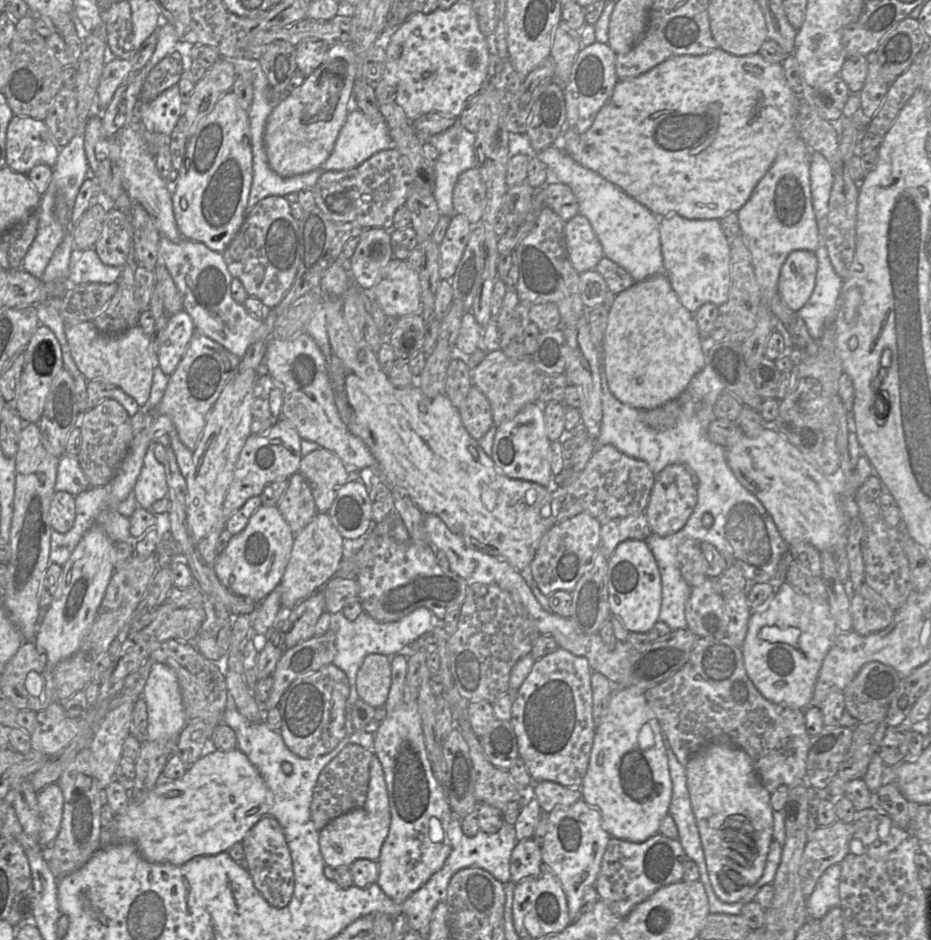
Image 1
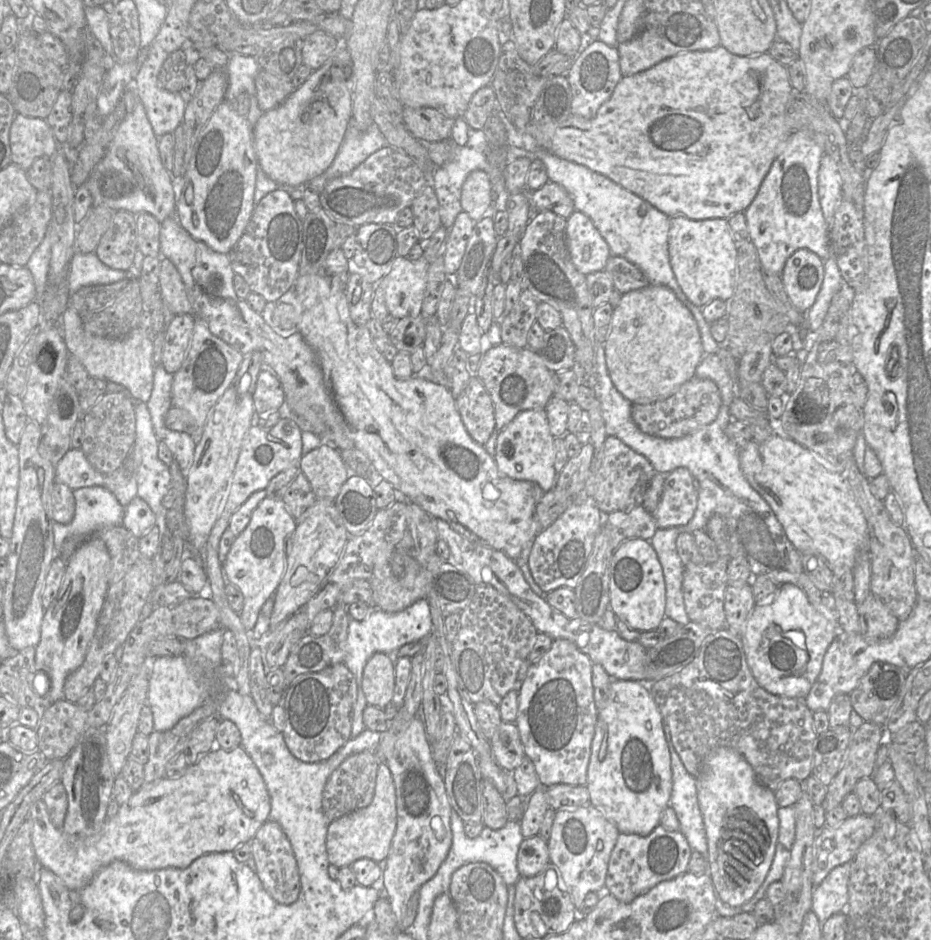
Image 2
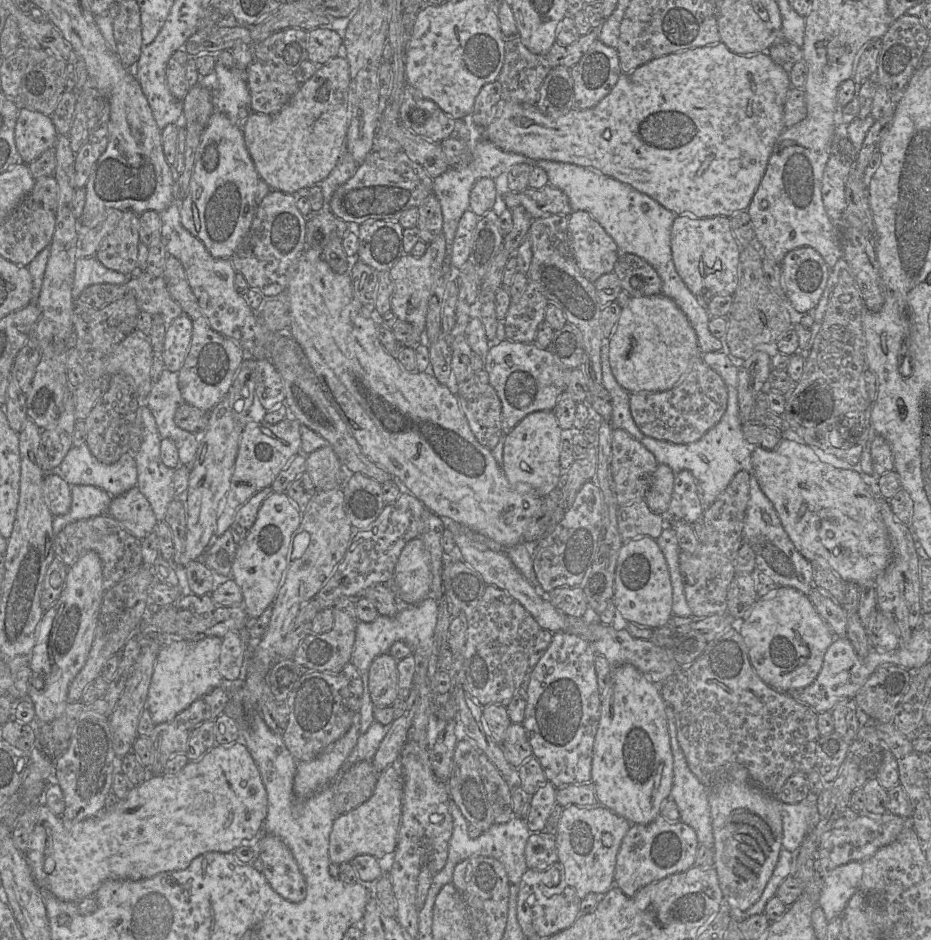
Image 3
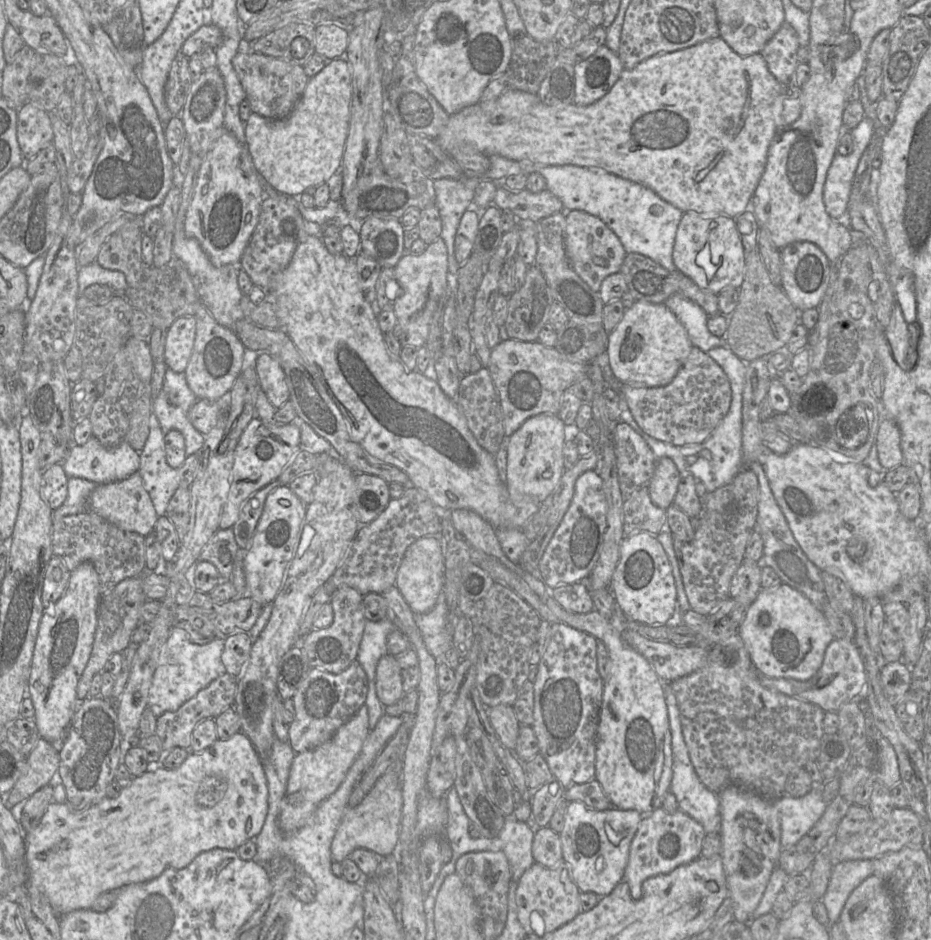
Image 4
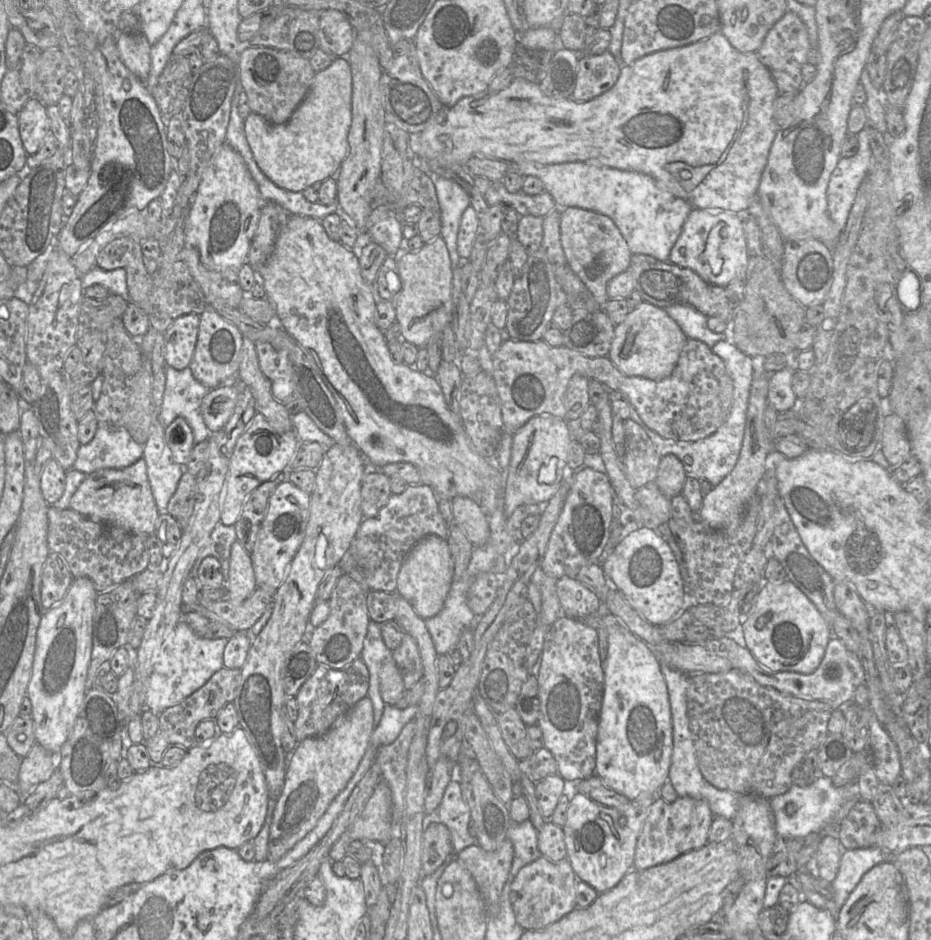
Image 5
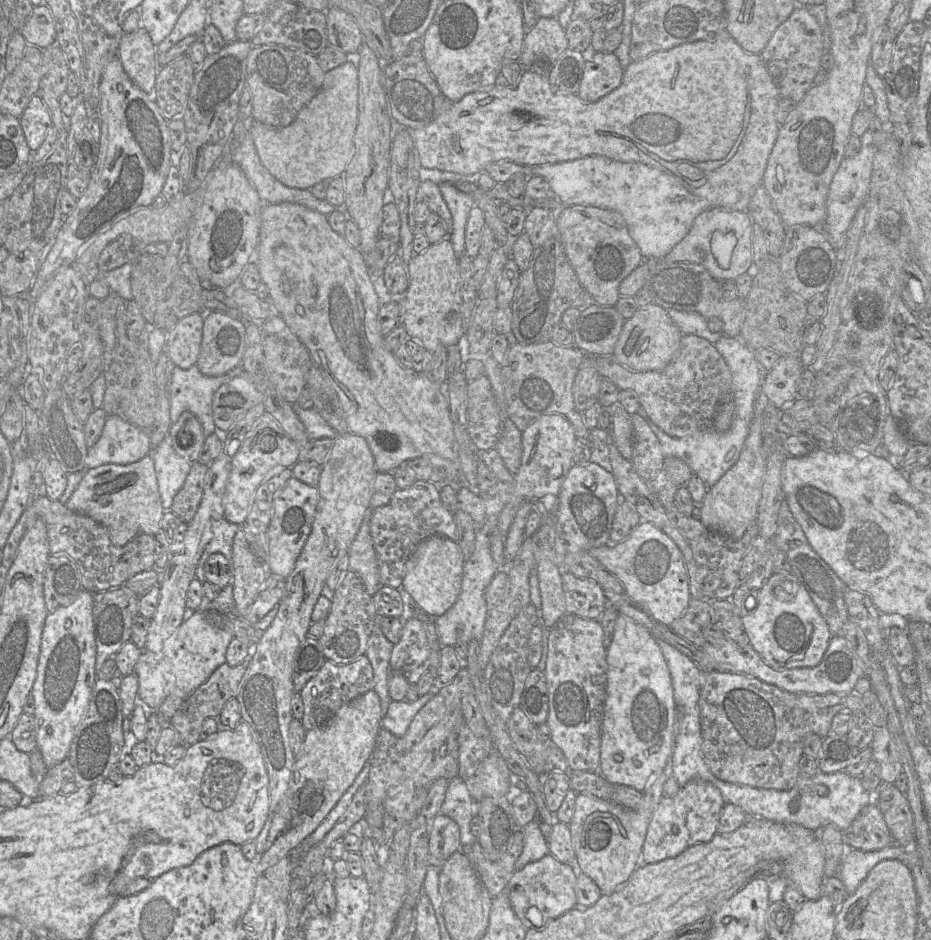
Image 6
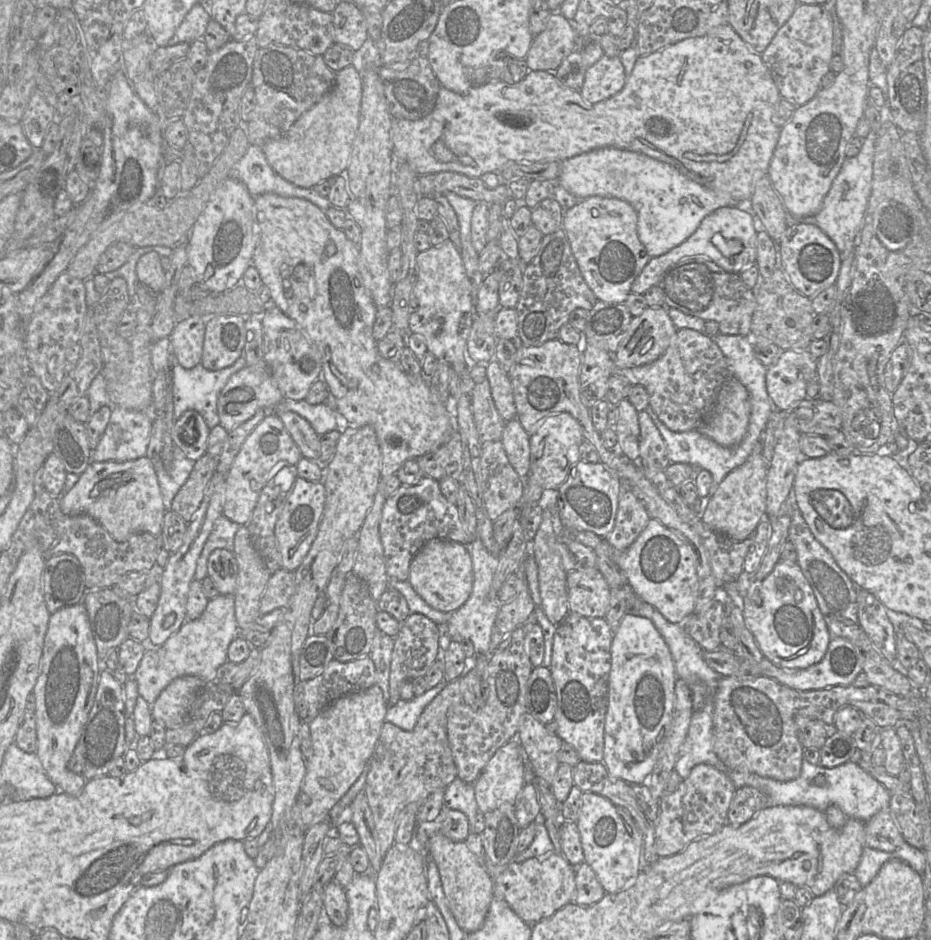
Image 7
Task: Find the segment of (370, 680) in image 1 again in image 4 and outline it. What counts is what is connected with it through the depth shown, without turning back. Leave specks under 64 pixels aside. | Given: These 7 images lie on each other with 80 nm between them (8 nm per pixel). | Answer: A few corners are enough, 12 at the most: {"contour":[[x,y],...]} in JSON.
{"contour":[[390,653],[377,663],[375,687],[383,706],[404,694],[400,666]]}

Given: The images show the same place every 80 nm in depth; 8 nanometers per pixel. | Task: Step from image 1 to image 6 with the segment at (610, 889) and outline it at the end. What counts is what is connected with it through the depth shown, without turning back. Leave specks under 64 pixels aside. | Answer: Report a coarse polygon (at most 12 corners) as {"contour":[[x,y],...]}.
{"contour":[[693,780],[663,796],[640,863],[710,841],[726,805],[718,788]]}

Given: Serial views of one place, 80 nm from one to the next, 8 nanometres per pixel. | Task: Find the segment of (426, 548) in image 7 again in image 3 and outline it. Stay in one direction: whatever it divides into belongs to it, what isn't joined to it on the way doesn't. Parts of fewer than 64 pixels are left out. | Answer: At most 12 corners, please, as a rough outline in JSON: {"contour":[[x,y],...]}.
{"contour":[[420,538],[402,549],[394,569],[399,597],[428,596],[429,553]]}

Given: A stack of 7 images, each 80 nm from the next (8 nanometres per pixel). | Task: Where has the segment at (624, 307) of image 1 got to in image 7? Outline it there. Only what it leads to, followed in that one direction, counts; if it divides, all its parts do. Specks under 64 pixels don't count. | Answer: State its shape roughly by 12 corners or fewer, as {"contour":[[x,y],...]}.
{"contour":[[666,307],[632,318],[614,366],[657,360],[677,330]]}

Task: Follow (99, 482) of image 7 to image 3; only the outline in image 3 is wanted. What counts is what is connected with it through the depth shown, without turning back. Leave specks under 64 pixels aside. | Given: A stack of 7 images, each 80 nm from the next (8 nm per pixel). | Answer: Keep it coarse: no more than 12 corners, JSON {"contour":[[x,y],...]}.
{"contour":[[137,486],[107,513],[139,539],[159,522]]}

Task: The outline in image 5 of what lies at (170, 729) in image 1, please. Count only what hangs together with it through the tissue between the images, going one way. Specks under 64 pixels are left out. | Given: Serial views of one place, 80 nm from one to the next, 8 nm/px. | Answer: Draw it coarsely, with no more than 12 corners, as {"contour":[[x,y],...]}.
{"contour":[[179,622],[148,680],[145,708],[181,703],[224,667],[227,638]]}

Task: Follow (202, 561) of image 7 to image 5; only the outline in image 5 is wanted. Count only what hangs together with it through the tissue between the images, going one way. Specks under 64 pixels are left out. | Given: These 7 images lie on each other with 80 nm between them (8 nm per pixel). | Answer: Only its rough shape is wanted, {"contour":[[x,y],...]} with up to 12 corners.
{"contour":[[220,521],[191,570],[197,580],[198,568],[206,557],[220,562],[226,582],[230,571],[235,526]]}

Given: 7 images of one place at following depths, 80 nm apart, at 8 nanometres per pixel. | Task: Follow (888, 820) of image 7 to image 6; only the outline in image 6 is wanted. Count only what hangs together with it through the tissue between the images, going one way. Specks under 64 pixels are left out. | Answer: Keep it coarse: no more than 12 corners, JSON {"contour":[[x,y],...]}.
{"contour":[[875,803],[843,831],[848,849],[880,850],[894,844]]}

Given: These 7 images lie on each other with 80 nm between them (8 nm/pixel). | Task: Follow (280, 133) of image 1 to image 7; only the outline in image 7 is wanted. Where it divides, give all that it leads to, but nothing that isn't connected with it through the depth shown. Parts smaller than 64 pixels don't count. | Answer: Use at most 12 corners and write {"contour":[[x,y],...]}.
{"contour":[[349,65],[284,135],[271,168],[312,188],[349,165],[362,78]]}

